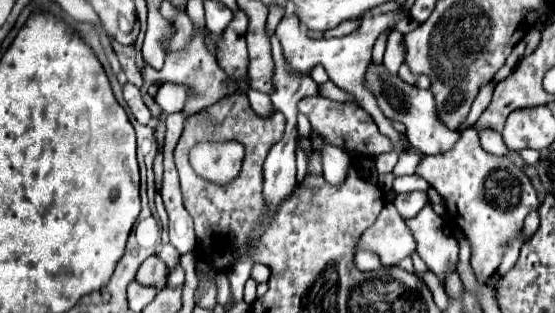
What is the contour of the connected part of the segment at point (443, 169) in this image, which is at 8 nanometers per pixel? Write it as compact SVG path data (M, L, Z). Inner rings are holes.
M474 127L462 130L451 150L435 156L423 156L415 168L415 174L429 180L429 184L445 196L447 210L455 214L453 222L471 240L471 268L475 278L479 284L485 284L489 276L497 272L505 244L521 232L525 216L539 208L537 192L531 180L507 156L493 156L485 152L479 146Z

